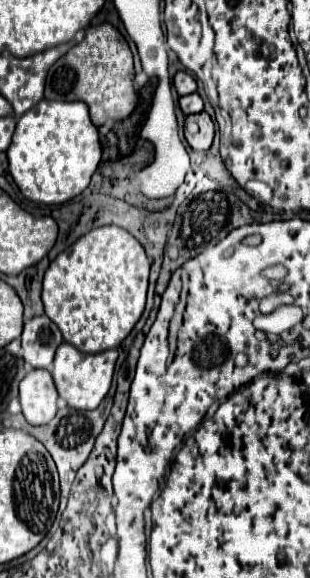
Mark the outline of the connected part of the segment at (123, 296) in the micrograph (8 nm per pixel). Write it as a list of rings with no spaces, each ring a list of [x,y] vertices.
[[[97,227],[59,253],[45,271],[45,315],[61,329],[63,339],[83,353],[115,349],[145,309],[147,281],[149,261],[143,245],[121,227]]]

